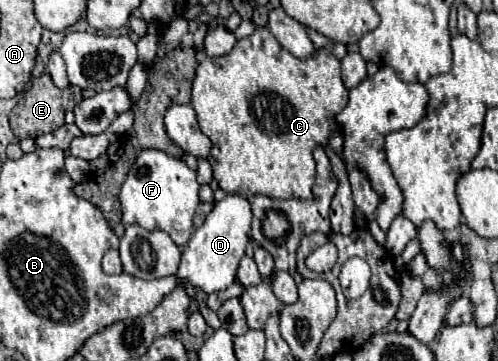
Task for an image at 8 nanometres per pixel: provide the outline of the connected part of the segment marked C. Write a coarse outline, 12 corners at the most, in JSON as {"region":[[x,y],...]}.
{"region":[[267,28],[201,60],[191,106],[227,194],[311,200],[339,60]]}

